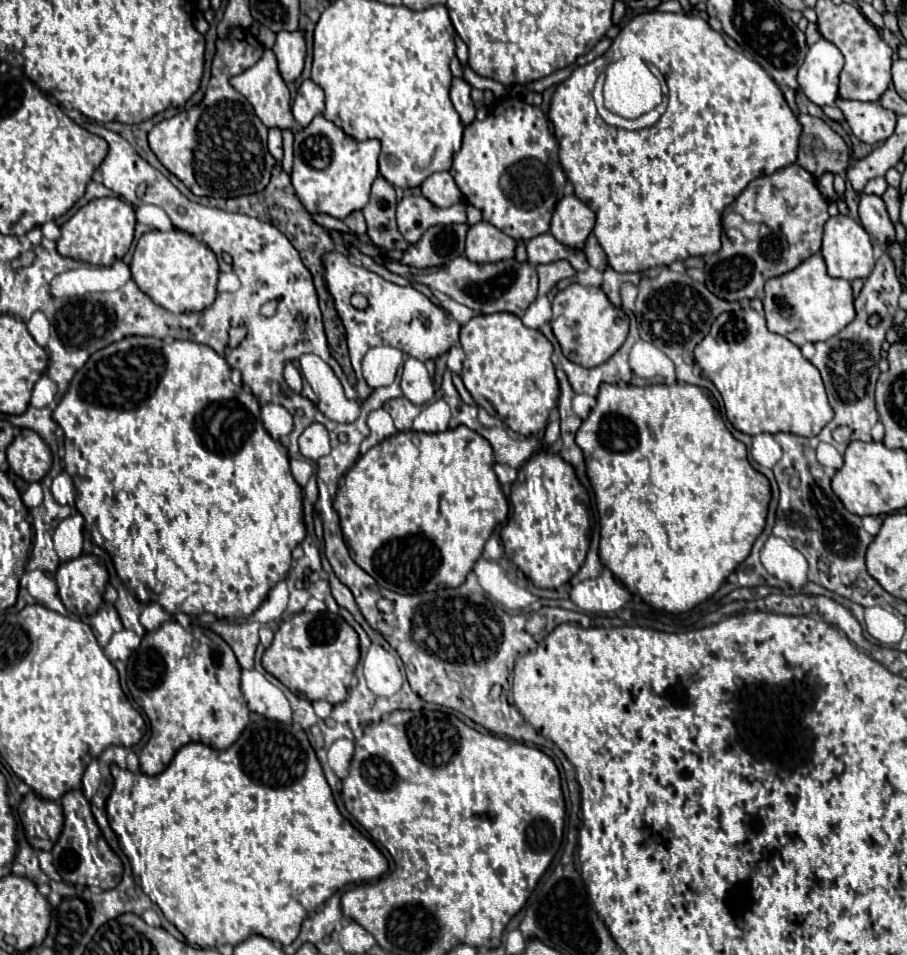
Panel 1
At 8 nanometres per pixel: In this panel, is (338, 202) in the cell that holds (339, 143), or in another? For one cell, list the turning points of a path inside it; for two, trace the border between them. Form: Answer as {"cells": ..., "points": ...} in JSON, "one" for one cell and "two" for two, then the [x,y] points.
{"cells":"one","points":[[340,183]]}

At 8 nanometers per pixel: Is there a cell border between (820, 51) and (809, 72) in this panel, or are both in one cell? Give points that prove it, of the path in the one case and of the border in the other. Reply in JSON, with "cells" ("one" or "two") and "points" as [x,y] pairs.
{"cells":"one","points":[[821,64]]}

